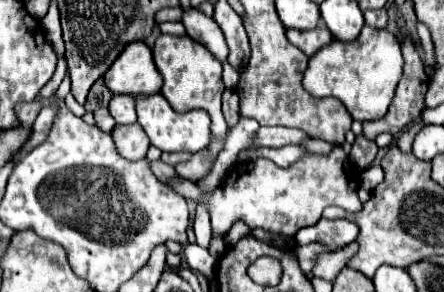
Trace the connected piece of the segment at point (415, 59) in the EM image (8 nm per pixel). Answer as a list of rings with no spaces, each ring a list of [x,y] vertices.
[[[408,38],[402,42],[402,56],[404,56],[404,70],[402,70],[402,78],[400,78],[400,82],[396,86],[396,94],[392,98],[392,106],[388,108],[388,114],[384,118],[380,118],[380,120],[374,120],[374,122],[362,122],[362,126],[364,126],[362,134],[368,140],[376,140],[376,136],[382,134],[382,132],[390,132],[392,136],[400,134],[402,128],[406,128],[410,122],[418,120],[420,112],[424,110],[424,94],[426,94],[426,82],[428,82],[428,78],[424,74],[422,56],[416,50],[414,42],[408,40]]]

